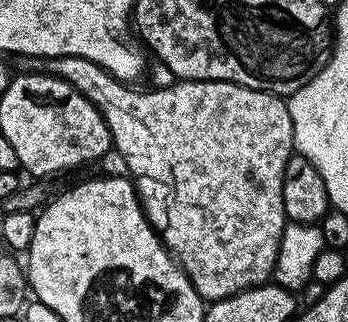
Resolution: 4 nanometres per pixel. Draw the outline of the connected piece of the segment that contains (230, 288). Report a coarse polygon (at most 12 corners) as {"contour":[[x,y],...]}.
{"contour":[[17,59],[100,112],[207,303],[269,283],[295,153],[285,97],[134,90]]}

